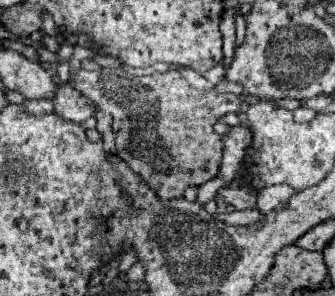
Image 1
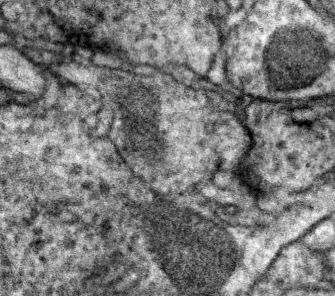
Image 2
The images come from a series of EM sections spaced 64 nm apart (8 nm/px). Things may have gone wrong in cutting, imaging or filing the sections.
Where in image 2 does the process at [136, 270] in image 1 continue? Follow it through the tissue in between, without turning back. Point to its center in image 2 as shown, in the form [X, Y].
[131, 276]

